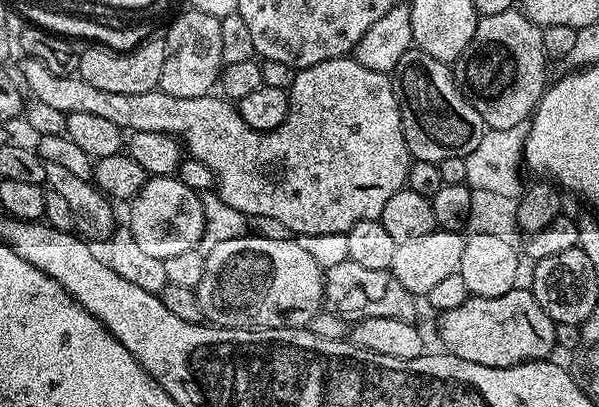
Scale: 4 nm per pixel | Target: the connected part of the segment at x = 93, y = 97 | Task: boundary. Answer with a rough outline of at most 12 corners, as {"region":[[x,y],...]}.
{"region":[[19,65],[34,100],[170,133],[219,197],[293,235],[377,221],[413,158],[395,86],[298,70],[285,123],[219,95],[100,91]]}

